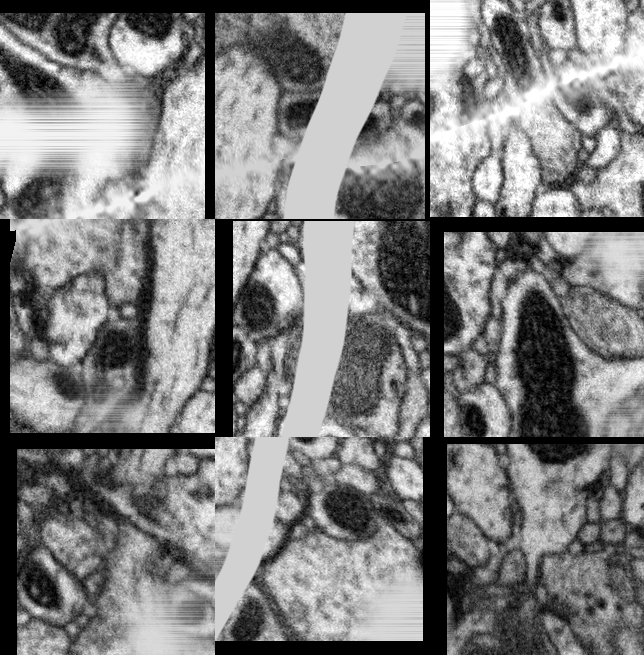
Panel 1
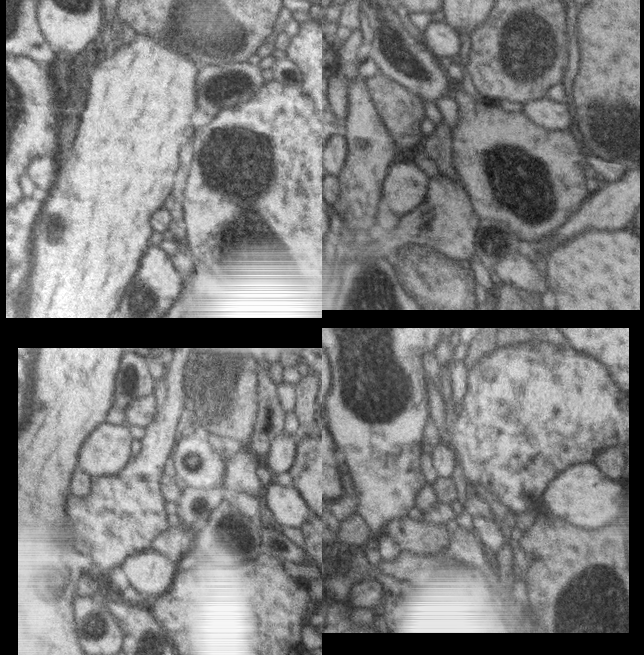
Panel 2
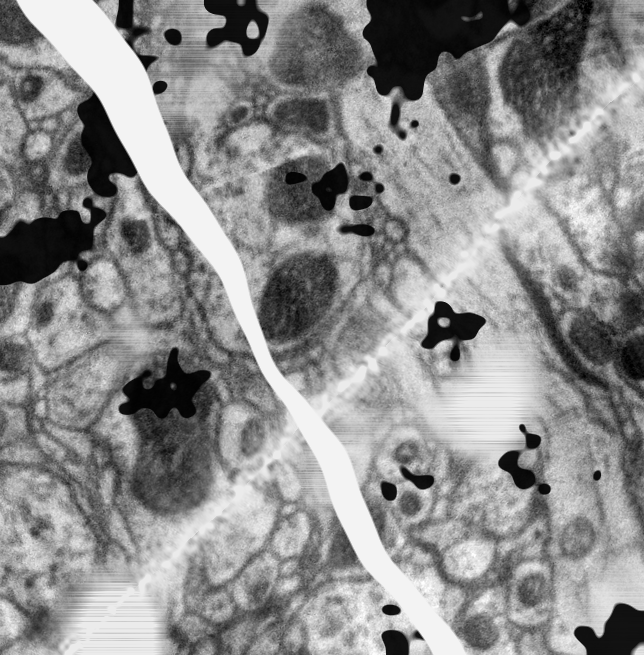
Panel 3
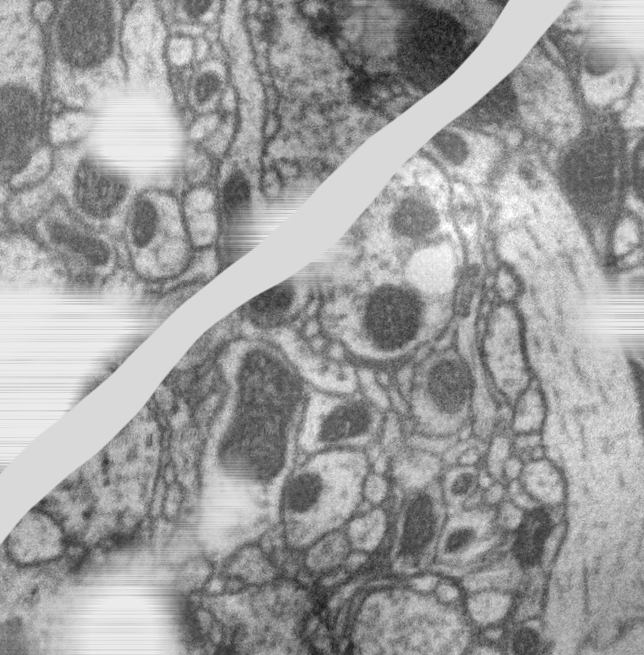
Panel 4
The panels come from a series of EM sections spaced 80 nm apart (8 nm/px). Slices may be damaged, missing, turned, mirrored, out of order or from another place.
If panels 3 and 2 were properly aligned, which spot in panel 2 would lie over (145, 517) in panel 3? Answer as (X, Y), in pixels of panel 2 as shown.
(401, 420)

